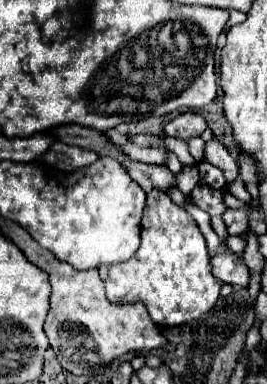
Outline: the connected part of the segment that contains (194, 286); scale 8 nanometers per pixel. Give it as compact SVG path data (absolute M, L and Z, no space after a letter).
M150 191L140 225L140 247L128 263L112 265L108 271L106 297L112 303L142 301L154 323L176 327L190 323L210 311L220 295L222 283L212 275L204 235L188 211L176 205L164 191Z

